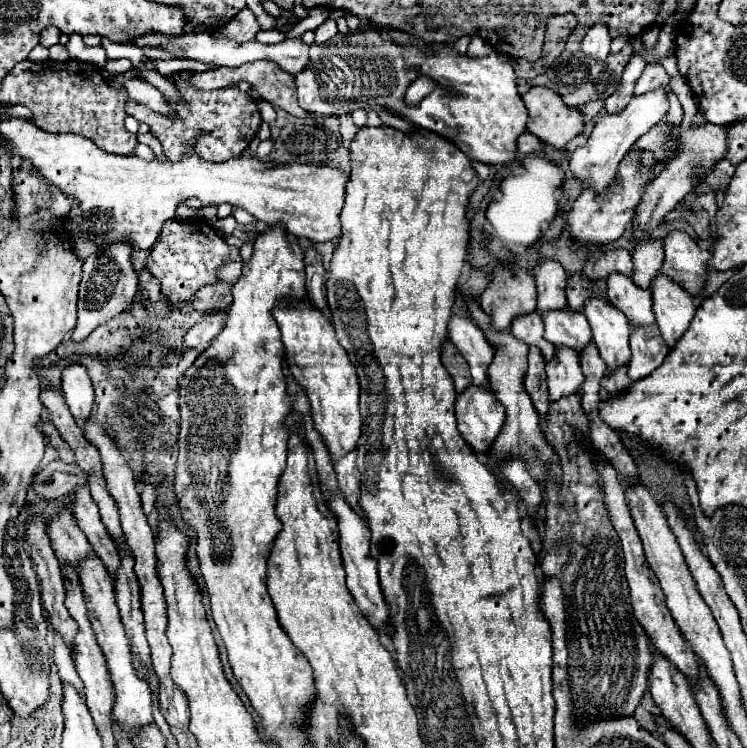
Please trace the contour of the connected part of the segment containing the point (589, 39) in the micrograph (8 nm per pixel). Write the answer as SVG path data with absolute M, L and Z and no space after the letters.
M599 23L599 25L593 25L583 37L581 51L595 61L605 61L609 55L609 43L611 43L609 31L603 23Z

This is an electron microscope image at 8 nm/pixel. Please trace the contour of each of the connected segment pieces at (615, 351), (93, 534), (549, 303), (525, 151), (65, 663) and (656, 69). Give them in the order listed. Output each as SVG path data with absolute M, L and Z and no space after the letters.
M591 299L587 301L583 315L587 317L593 329L593 343L599 349L599 355L607 363L607 373L613 373L619 367L629 365L629 335L631 327L619 309L615 309L607 301Z
M79 487L75 491L73 515L75 515L79 529L85 533L87 541L93 545L93 551L103 561L107 573L115 579L115 573L119 569L119 551L117 551L115 543L111 541L111 535L107 533L107 529L99 517L99 509L93 503L87 487Z
M545 259L535 267L535 281L537 281L537 313L543 317L549 311L563 311L567 309L567 273L557 261Z
M523 133L523 137L519 139L519 153L521 155L539 155L543 151L543 143L531 135L531 133Z
M55 637L55 647L53 647L53 657L55 657L55 665L59 669L61 681L67 685L73 685L77 689L77 693L85 699L83 695L83 681L75 671L75 665L71 661L71 655L67 653L67 645L63 645L63 641L59 641L59 637Z
M659 63L647 65L645 71L643 71L643 75L635 83L635 95L643 95L643 93L655 89L657 85L667 83L667 81L669 81L669 75L665 73L665 69Z

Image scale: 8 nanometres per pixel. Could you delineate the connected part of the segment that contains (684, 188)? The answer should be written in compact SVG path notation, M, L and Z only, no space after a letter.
M677 77L677 79L671 79L669 85L673 87L675 95L679 97L679 103L683 105L683 111L685 111L685 117L683 117L683 123L681 123L681 131L679 131L679 137L677 137L677 153L675 157L669 159L669 163L665 165L665 169L645 187L645 193L643 193L643 199L641 203L637 205L635 209L635 229L639 231L649 231L653 233L665 219L665 215L669 211L675 209L675 205L687 195L693 191L695 187L695 175L703 175L705 171L709 171L715 161L719 161L719 157L723 157L725 149L727 149L727 141L725 141L725 127L723 125L713 125L713 123L703 123L701 127L697 129L689 129L689 123L697 111L697 101L695 101L695 95L691 93L691 87L687 85L687 81L683 77Z

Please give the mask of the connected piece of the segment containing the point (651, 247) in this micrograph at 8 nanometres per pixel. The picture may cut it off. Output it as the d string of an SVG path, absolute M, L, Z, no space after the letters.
M659 239L641 241L633 251L633 283L641 289L649 289L651 281L663 267L663 243Z

